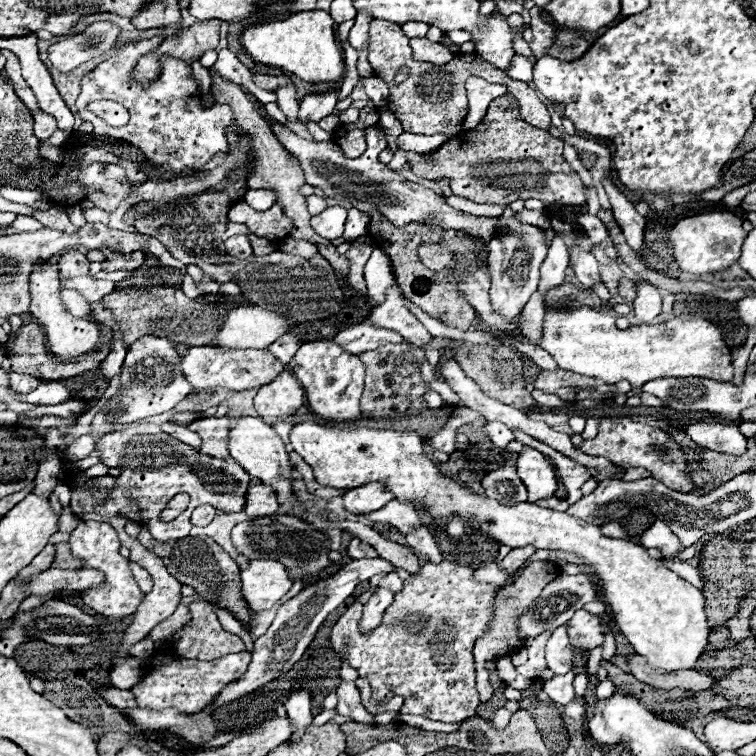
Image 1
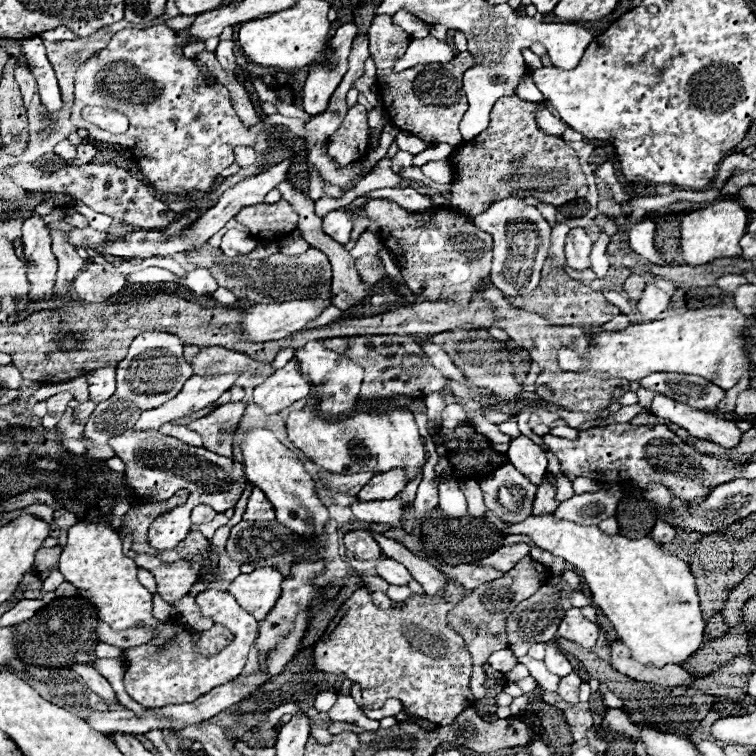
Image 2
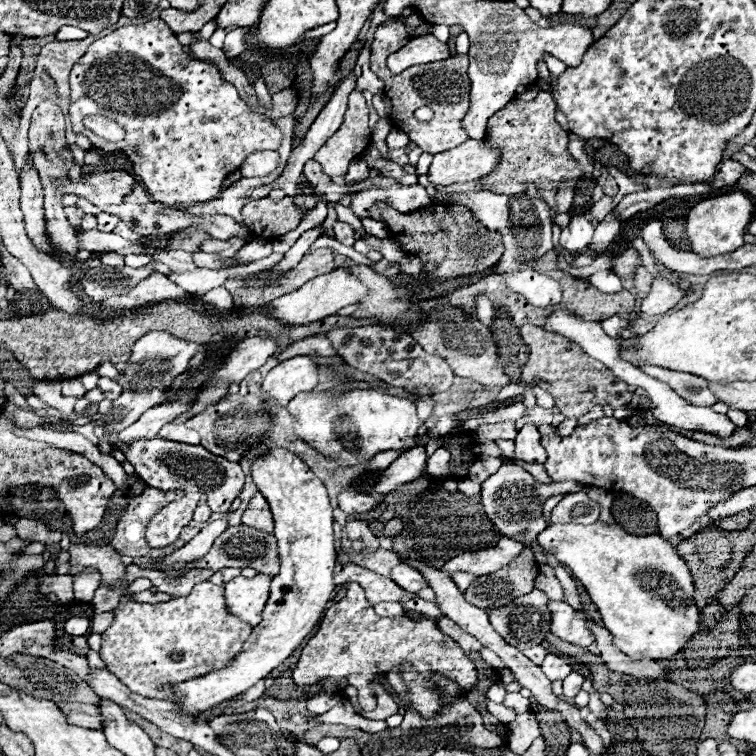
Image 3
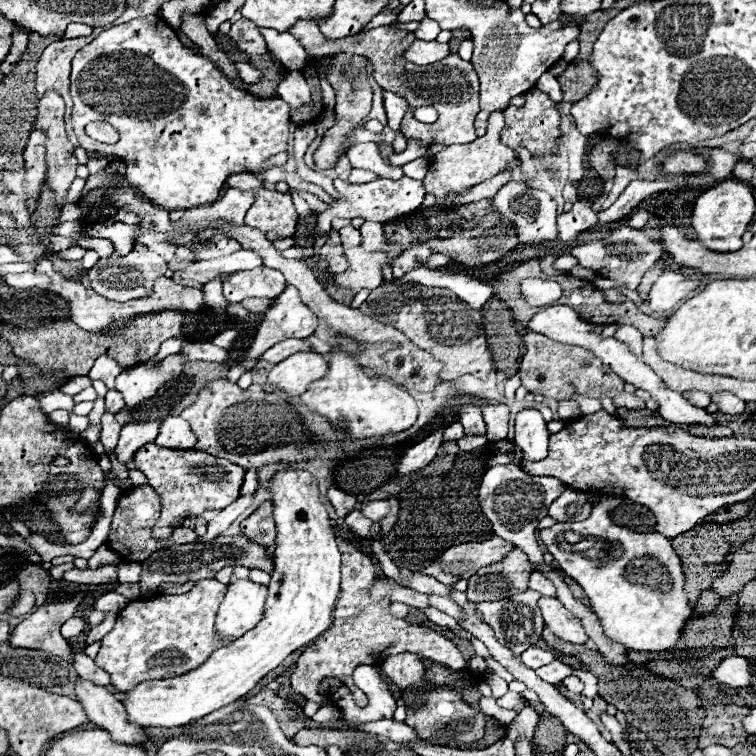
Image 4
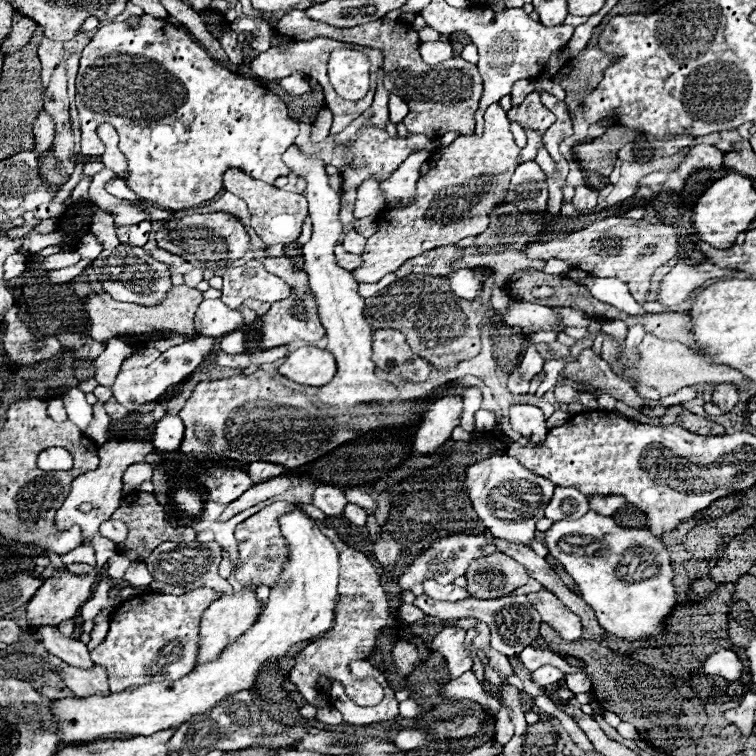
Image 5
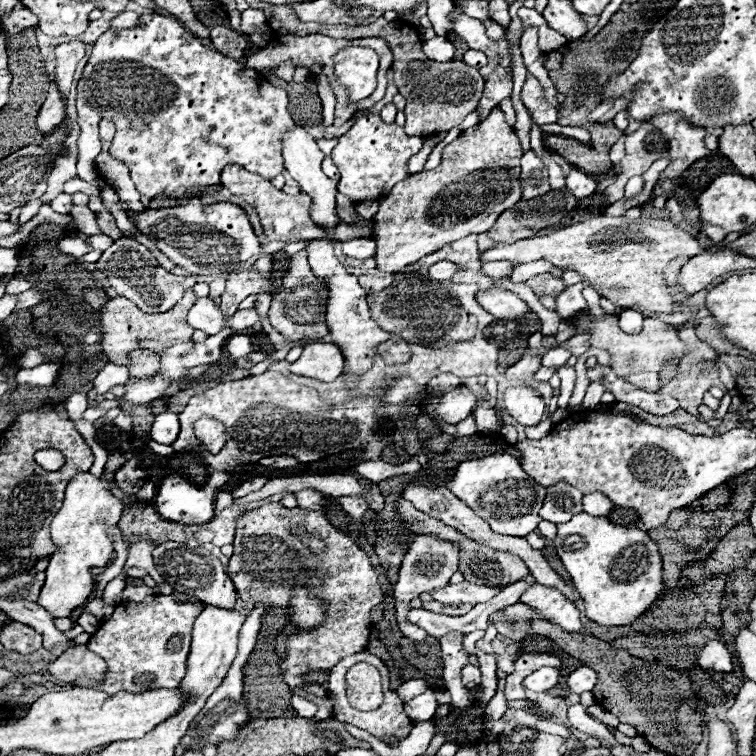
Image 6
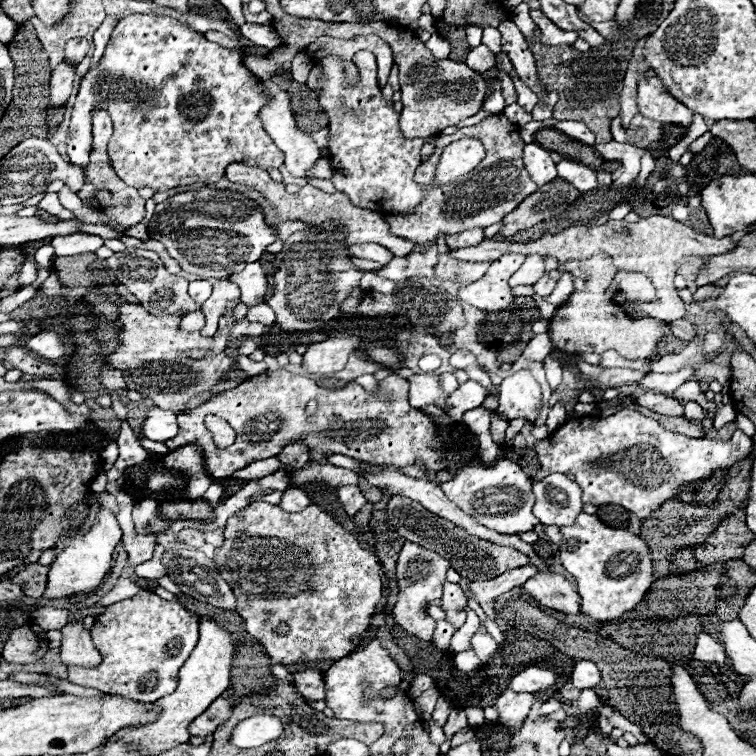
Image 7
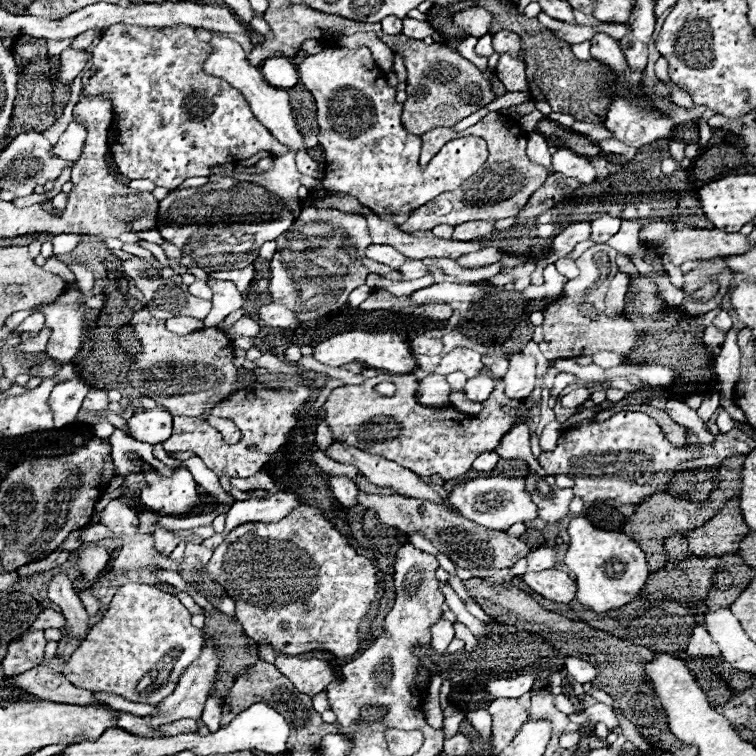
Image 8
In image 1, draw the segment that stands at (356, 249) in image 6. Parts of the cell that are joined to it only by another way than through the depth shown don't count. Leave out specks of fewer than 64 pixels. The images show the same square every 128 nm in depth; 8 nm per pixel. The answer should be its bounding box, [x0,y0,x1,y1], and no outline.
[310,206,346,240]

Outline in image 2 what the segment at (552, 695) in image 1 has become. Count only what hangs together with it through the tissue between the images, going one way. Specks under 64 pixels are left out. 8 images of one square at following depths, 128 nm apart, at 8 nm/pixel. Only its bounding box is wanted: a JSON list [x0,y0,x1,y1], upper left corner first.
[556,674,582,706]

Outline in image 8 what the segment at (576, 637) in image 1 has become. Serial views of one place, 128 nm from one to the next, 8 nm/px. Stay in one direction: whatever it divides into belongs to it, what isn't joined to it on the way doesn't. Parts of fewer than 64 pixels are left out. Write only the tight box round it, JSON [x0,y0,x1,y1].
[524,568,576,604]

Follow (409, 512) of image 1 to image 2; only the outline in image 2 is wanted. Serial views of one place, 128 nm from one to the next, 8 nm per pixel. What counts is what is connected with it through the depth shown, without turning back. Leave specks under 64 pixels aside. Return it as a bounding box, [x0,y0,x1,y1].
[352,478,420,528]

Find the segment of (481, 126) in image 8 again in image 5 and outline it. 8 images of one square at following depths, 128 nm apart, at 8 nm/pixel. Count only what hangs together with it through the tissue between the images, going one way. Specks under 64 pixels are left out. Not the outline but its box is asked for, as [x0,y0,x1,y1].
[352,104,520,284]

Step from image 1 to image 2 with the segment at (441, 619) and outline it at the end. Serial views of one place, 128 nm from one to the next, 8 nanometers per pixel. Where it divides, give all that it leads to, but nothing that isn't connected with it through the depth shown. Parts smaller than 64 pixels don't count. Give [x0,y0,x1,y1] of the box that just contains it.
[314,576,474,726]

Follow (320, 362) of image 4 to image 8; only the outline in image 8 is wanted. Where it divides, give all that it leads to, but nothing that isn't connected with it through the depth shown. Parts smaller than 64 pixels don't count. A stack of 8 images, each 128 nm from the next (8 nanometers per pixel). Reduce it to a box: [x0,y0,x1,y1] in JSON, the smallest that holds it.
[312,330,416,374]

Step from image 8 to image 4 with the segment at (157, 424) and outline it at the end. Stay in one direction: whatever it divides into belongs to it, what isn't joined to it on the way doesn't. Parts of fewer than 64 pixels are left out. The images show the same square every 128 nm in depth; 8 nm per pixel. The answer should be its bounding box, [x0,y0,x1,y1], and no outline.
[156,416,196,450]

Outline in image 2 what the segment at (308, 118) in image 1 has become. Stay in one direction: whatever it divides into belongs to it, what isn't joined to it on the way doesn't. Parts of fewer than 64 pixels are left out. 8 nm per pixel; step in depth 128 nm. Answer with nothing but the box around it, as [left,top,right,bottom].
[302,24,356,116]

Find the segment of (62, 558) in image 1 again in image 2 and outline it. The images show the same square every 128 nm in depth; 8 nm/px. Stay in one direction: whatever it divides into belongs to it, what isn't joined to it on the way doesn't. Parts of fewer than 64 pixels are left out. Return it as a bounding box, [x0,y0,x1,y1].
[36,546,62,578]

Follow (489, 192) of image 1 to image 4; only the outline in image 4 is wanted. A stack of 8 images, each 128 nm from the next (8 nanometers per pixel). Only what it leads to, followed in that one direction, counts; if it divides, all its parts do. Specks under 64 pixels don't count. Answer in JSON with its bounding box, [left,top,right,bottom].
[500,88,560,158]

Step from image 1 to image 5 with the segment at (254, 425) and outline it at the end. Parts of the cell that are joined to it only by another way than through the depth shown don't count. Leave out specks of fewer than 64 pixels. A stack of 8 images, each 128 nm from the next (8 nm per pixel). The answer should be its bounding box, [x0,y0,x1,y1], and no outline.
[50,506,340,746]

